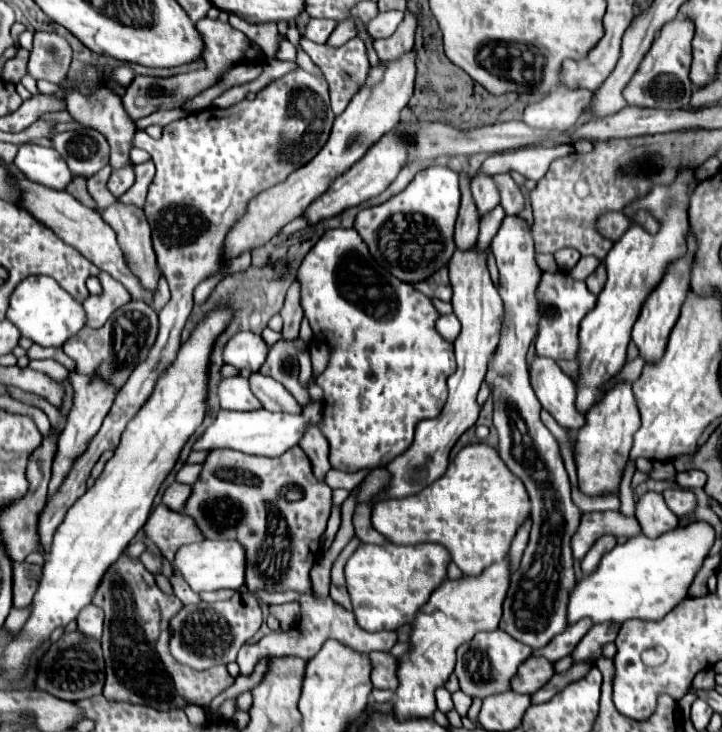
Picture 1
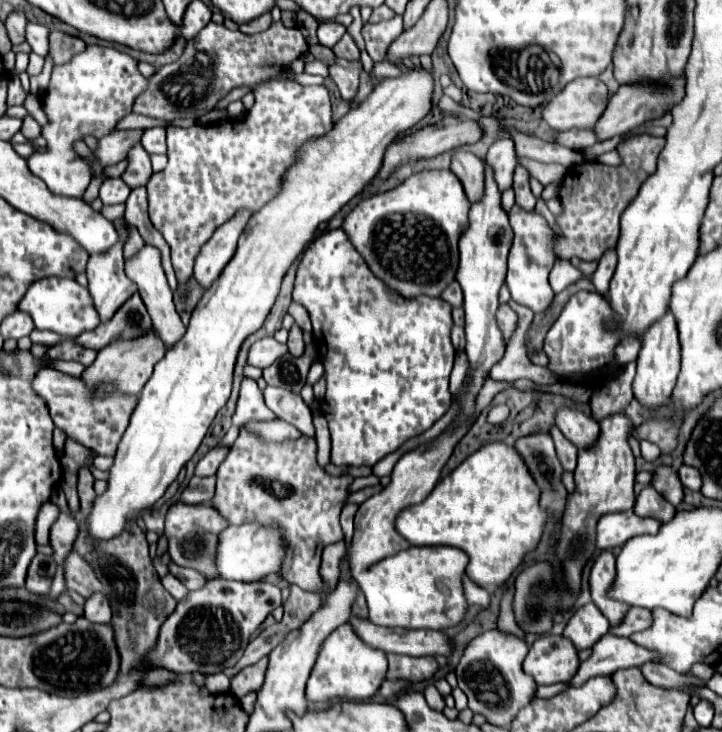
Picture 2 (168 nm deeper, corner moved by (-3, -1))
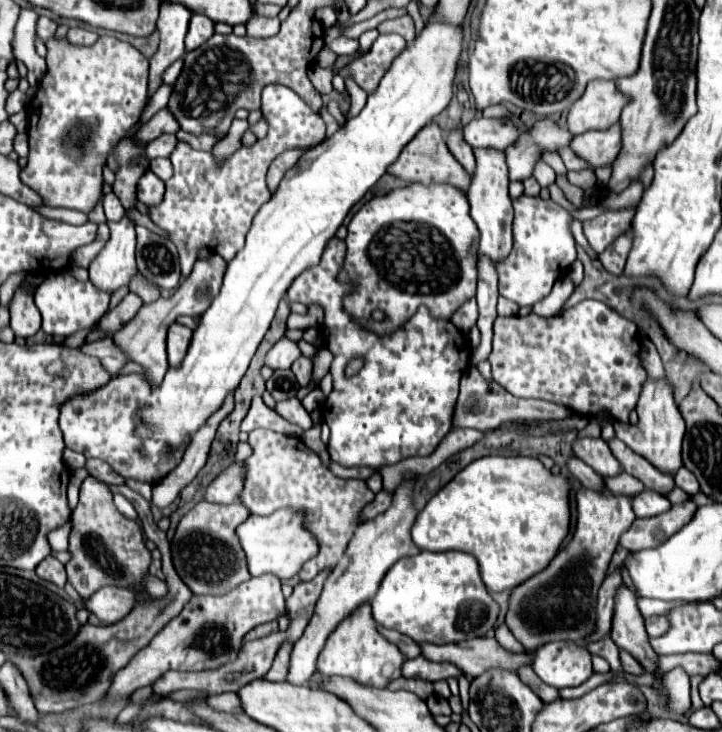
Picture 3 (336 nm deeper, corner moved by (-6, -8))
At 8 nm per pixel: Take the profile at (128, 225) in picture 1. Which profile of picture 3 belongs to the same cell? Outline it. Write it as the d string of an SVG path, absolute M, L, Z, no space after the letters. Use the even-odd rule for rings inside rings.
M173 323L169 327L169 335L167 335L167 361L169 367L179 367L183 363L183 357L187 355L187 349L191 345L191 337L193 333L189 331L189 327Z

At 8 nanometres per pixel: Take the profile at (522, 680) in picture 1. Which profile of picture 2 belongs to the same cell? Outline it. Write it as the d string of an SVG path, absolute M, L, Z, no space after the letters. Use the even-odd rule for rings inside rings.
M542 636L524 658L524 672L528 672L536 684L568 682L578 668L578 654L572 644L562 636Z

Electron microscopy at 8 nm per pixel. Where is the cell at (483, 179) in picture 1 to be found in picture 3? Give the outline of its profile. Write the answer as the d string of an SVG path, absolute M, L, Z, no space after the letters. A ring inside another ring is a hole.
M541 119L533 127L529 127L521 137L505 149L509 179L523 181L533 175L535 163L541 161L545 151L557 151L561 147L569 147L573 135L567 127L557 125L551 119Z

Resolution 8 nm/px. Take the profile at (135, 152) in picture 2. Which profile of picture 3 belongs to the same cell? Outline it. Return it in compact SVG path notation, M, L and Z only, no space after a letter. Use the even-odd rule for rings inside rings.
M147 171L141 179L139 179L139 185L137 185L137 197L141 203L153 207L153 205L159 205L159 201L163 199L163 193L165 193L165 185L163 181L153 175L151 171Z

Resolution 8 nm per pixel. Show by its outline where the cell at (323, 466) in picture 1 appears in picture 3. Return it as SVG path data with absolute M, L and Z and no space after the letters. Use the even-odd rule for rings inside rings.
M293 397L293 399L285 399L285 401L279 401L277 407L275 407L275 411L277 411L281 417L285 417L287 421L297 423L297 425L303 427L303 429L309 429L309 427L311 427L311 417L309 417L309 413L303 409L301 401L295 399L295 397Z

